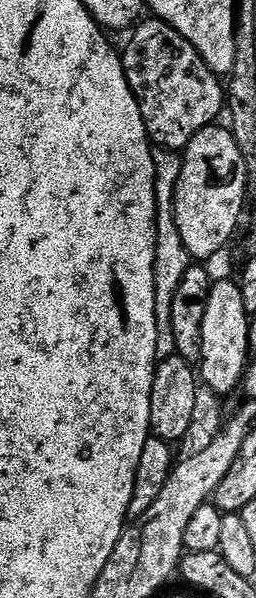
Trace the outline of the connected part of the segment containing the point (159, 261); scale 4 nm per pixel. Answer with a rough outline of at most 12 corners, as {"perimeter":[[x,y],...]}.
{"perimeter":[[152,153],[155,170],[154,315],[157,356],[175,354],[173,294],[193,259],[173,198],[182,159]]}

